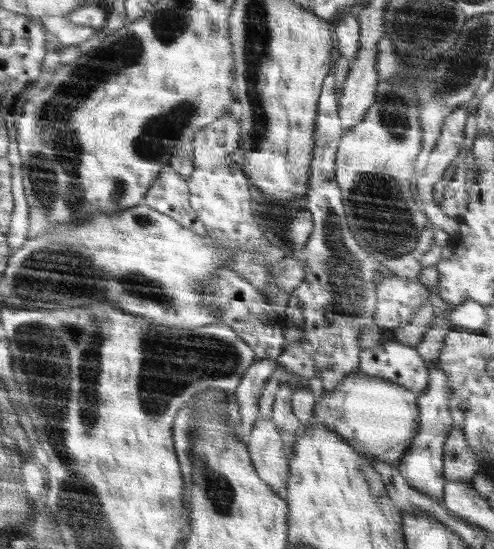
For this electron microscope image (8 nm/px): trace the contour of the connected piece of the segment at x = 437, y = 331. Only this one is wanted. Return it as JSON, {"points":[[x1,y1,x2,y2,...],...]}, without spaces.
{"points":[[440,312,438,318,432,323,432,327,427,330,423,339,416,345,416,351,426,362,436,364,444,343,446,343,448,333,455,328,458,329,458,327,452,326,452,322]]}

